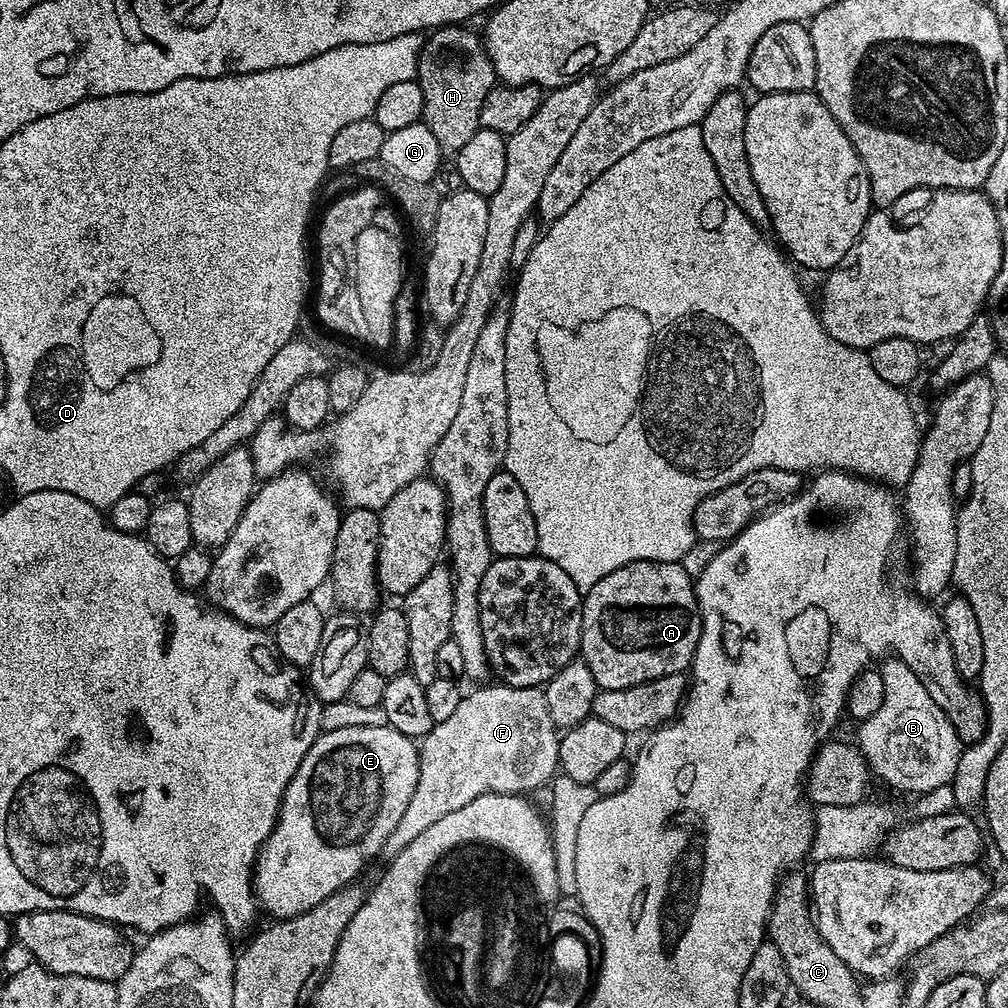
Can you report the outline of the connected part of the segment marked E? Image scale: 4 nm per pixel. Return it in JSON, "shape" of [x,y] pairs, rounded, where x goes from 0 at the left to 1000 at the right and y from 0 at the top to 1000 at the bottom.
{"shape":[[[384,717],[379,720],[343,720],[339,724],[318,725],[317,729],[313,731],[313,735],[308,740],[304,752],[300,752],[300,760],[296,760],[292,772],[288,772],[288,780],[284,780],[284,788],[278,801],[278,810],[274,813],[274,819],[266,829],[266,834],[258,841],[254,860],[250,862],[250,883],[254,887],[255,898],[261,904],[263,901],[270,911],[286,913],[289,909],[295,909],[315,899],[315,895],[319,895],[319,891],[327,891],[327,887],[331,887],[336,881],[346,880],[352,874],[349,872],[369,852],[374,852],[377,849],[383,831],[391,823],[391,819],[395,819],[399,808],[403,805],[403,800],[407,797],[407,791],[411,789],[411,780],[415,780],[416,759],[417,743],[414,735],[410,731],[385,721]]]}

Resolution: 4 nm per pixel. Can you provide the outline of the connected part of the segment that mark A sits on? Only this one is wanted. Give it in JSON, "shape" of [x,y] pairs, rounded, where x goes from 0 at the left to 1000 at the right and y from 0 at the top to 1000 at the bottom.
{"shape":[[[644,556],[625,558],[609,565],[609,569],[601,569],[601,573],[582,584],[578,592],[573,651],[581,657],[581,661],[585,661],[585,669],[589,669],[592,684],[621,685],[621,681],[633,681],[649,673],[684,666],[692,633],[696,629],[696,613],[690,596],[690,580],[678,559]]]}

